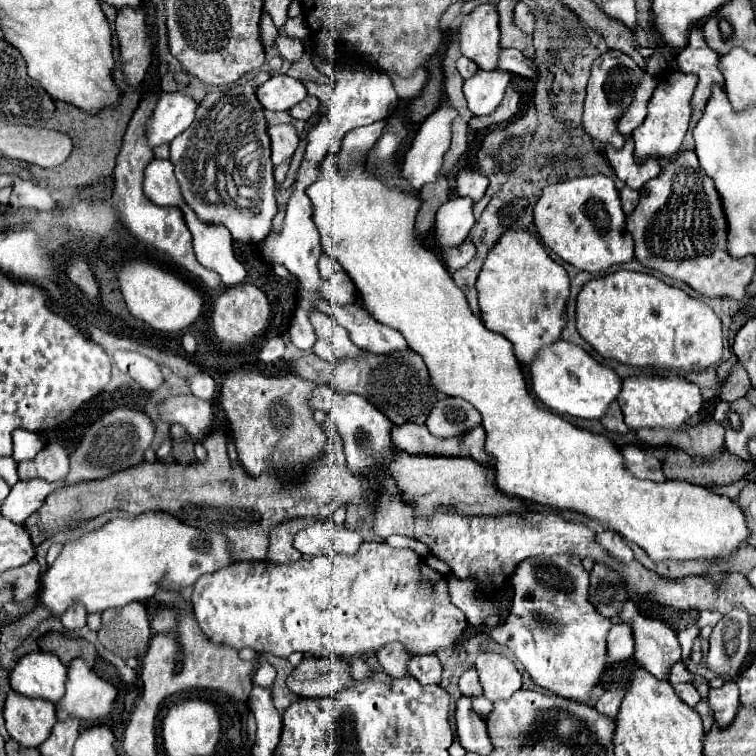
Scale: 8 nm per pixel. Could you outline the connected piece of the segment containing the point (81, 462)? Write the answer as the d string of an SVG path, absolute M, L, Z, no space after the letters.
M118 407L94 421L80 443L80 447L70 455L70 473L66 475L66 485L78 481L104 479L120 469L128 469L138 465L144 459L144 451L148 449L148 437L152 431L148 429L148 415L138 409Z

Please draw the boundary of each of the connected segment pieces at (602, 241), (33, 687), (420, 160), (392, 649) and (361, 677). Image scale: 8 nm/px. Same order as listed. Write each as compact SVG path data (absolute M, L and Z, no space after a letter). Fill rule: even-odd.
M608 175L576 177L544 187L534 207L534 225L544 245L576 269L600 273L612 265L634 259L634 243L624 229L626 215L622 211L618 189Z
M34 651L16 661L10 671L10 685L16 693L26 697L48 699L58 703L64 695L66 667L60 659L46 651Z
M446 99L432 115L428 115L420 127L420 131L416 133L412 147L408 149L406 157L404 157L404 167L402 167L402 177L408 179L410 187L414 191L420 191L424 183L434 183L438 179L438 173L442 171L442 157L450 147L450 139L452 139L452 121L456 119L458 111L450 105L450 101Z
M388 643L386 647L382 647L378 651L376 657L386 675L390 675L394 679L408 675L408 659L412 657L412 653L408 653L402 643Z
M354 659L354 661L350 663L350 667L352 667L352 677L356 677L358 681L364 681L366 677L372 677L372 675L374 675L362 659Z

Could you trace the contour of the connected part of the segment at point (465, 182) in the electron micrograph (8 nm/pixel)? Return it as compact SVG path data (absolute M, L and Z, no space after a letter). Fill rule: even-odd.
M462 169L456 177L456 193L460 197L470 197L474 203L482 199L486 187L488 187L486 175L482 175L476 169Z

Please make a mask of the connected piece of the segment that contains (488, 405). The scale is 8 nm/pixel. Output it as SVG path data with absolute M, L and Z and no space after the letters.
M338 149L336 151L330 151L322 165L320 165L320 177L306 189L306 195L310 197L310 203L312 203L312 219L320 231L320 237L322 237L322 247L324 247L324 253L334 257L344 269L346 273L350 275L350 279L354 281L354 285L358 287L360 295L362 295L362 301L364 301L364 307L368 309L368 313L388 325L388 327L394 327L398 329L408 347L412 347L414 351L418 351L430 371L430 379L434 383L434 387L446 395L458 395L466 401L470 401L480 413L482 413L482 427L486 429L486 453L490 453L492 461L494 461L494 469L496 469L496 487L508 495L508 497L518 497L518 499L526 499L526 501L534 501L534 503L540 503L540 505L548 505L548 507L556 507L556 509L570 509L570 511L576 511L576 513L582 513L582 515L588 515L596 521L602 523L604 529L610 529L610 531L616 531L620 533L624 539L628 541L634 541L636 545L640 545L652 561L664 561L664 559L724 559L724 557L730 557L732 551L736 551L746 539L748 539L748 527L746 527L746 519L744 519L744 513L742 509L736 505L736 501L724 497L724 495L716 495L712 493L708 487L700 487L700 485L692 485L692 483L686 483L686 481L664 481L664 483L656 483L656 481L646 481L646 479L636 479L634 475L628 473L628 469L624 467L624 457L620 455L620 449L604 435L596 435L596 433L590 433L586 429L580 429L572 423L568 423L566 419L562 419L560 415L552 413L552 411L546 411L544 407L536 405L536 401L530 397L528 389L526 389L526 381L524 381L524 375L518 367L518 361L512 353L512 343L508 343L508 339L504 339L504 335L500 333L494 333L490 329L484 327L484 323L480 321L480 317L476 317L470 307L468 307L468 301L466 301L466 295L464 291L450 279L450 273L446 271L444 263L436 257L436 253L432 253L428 247L424 247L418 239L416 239L416 211L420 209L420 197L418 195L412 195L412 193L404 193L400 191L398 187L388 187L382 179L378 179L376 175L368 173L366 165L362 161L358 161L358 155L354 153L350 157L350 171L346 175L340 173L340 159L338 159Z

